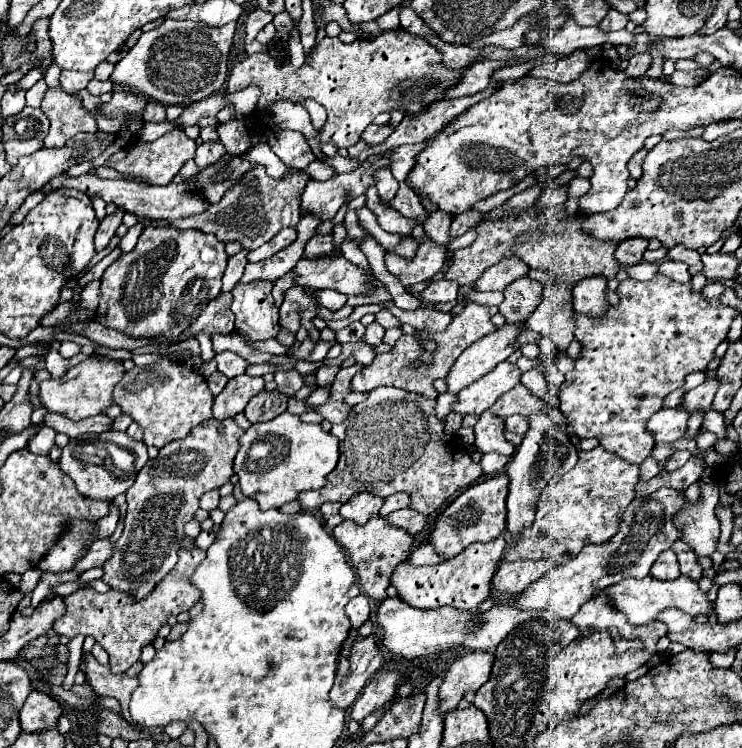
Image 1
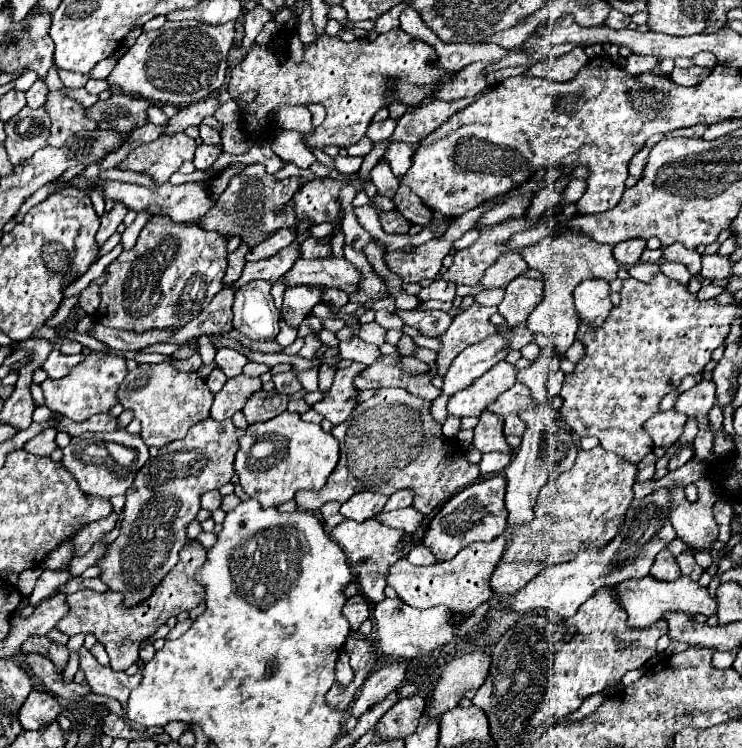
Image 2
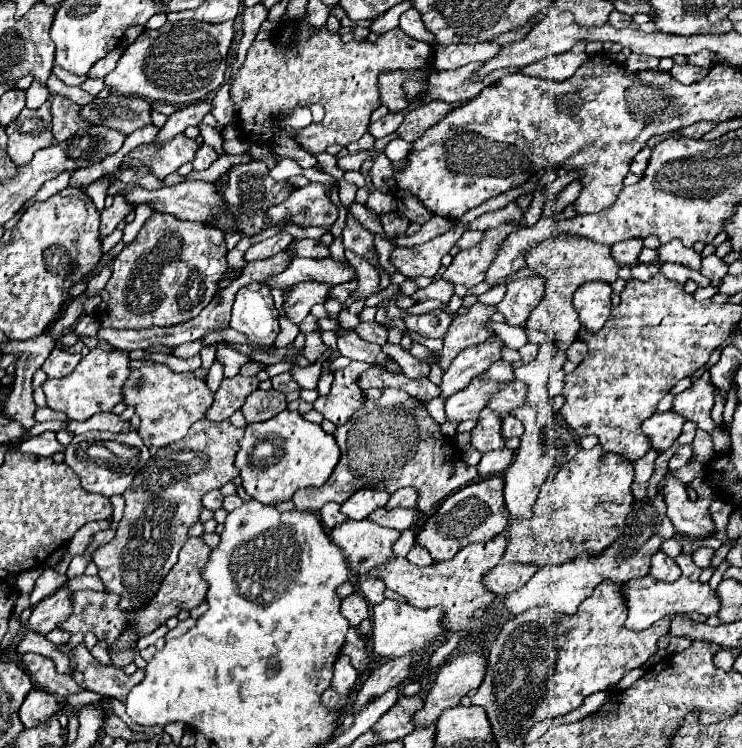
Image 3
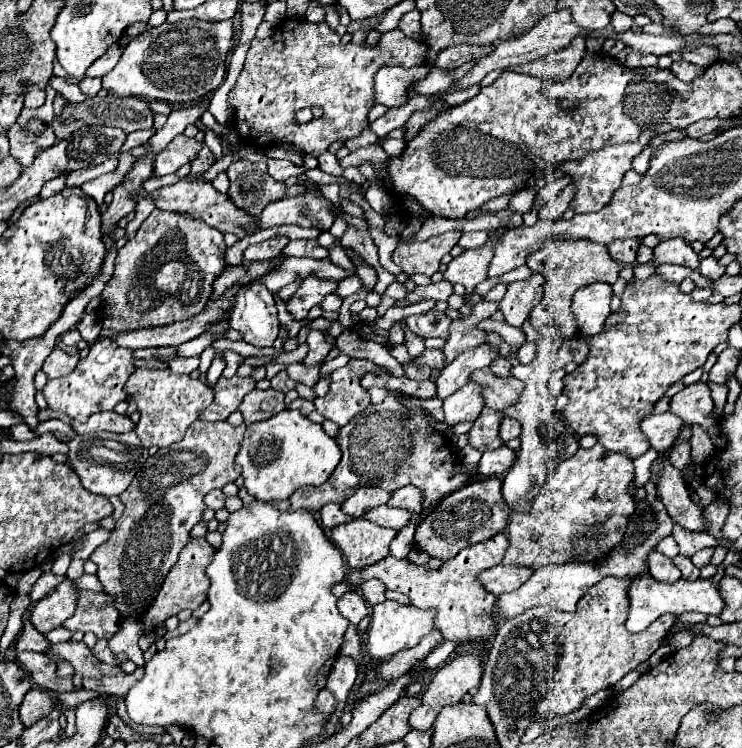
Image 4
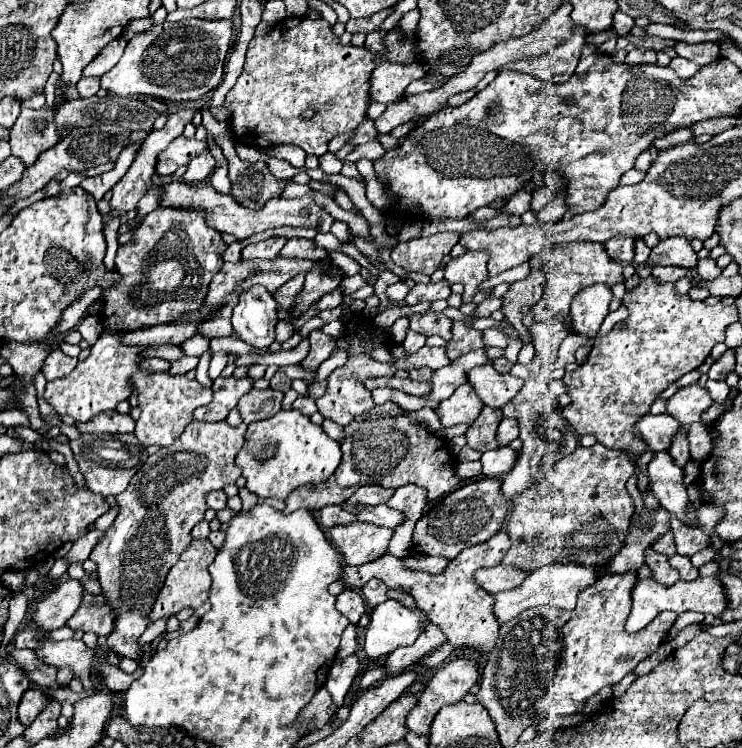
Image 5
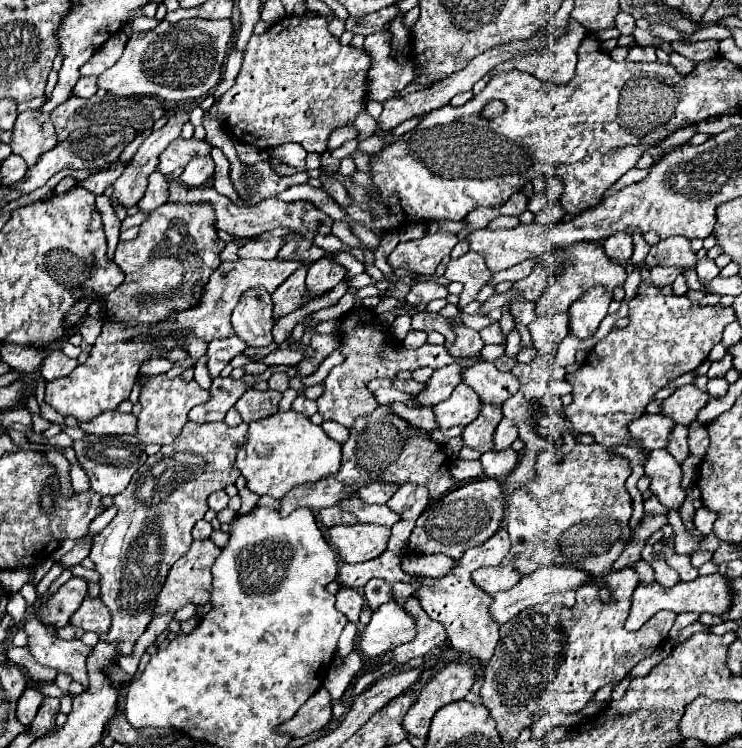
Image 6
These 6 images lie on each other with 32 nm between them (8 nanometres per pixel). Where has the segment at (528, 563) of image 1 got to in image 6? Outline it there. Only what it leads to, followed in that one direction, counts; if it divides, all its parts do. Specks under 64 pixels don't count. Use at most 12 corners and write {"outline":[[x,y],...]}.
{"outline":[[508,566],[480,568],[472,582],[490,596],[512,588],[522,576]]}

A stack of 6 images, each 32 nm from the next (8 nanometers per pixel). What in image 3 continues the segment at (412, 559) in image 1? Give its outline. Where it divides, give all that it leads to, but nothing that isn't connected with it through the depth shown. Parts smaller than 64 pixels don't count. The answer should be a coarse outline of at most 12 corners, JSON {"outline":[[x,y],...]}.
{"outline":[[418,544],[408,552],[412,564],[430,566],[434,562],[428,550],[418,548]]}

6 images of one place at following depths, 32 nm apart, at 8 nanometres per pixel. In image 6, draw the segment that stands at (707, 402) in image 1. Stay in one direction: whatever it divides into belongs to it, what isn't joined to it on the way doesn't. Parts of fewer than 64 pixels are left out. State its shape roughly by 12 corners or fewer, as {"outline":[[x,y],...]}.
{"outline":[[694,384],[662,400],[662,414],[688,426],[708,394]]}

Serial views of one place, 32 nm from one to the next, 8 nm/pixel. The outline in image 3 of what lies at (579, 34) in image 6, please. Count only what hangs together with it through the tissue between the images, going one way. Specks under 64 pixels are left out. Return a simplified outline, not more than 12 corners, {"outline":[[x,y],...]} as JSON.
{"outline":[[586,42],[520,68],[526,76],[568,80],[586,60]]}

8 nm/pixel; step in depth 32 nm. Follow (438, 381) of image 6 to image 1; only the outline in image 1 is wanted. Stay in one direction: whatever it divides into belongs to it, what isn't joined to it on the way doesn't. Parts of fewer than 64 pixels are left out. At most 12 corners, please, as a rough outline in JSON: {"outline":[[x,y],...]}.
{"outline":[[520,324],[468,346],[446,376],[456,394],[514,352]]}

